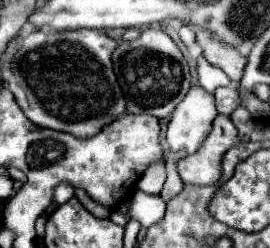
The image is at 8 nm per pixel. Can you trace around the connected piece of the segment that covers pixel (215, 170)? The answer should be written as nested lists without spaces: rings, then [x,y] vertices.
[[[218,115],[202,147],[194,155],[188,155],[178,161],[178,173],[182,181],[196,185],[216,183],[220,179],[222,155],[232,145],[236,145],[236,141],[238,141],[238,131],[232,125],[230,117]]]

